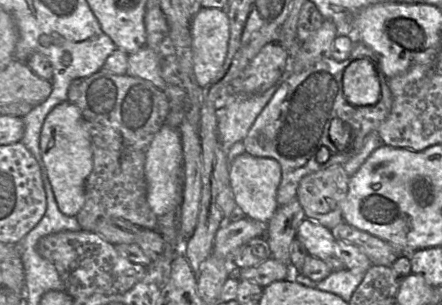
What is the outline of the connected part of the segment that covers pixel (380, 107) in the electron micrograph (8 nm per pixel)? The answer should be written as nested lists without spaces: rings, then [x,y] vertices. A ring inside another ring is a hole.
[[[356,38],[346,60],[338,62],[327,58],[300,73],[288,74],[288,78],[256,118],[242,141],[246,153],[255,157],[272,158],[280,164],[282,179],[277,190],[279,206],[297,198],[297,189],[304,176],[325,169],[323,164],[334,154],[341,152],[329,138],[329,126],[334,118],[348,123],[354,134],[364,134],[364,139],[369,133],[377,132],[380,124],[390,114],[393,104],[387,80],[375,53]],[[362,59],[371,61],[379,76],[380,98],[374,105],[353,106],[343,94],[343,74],[350,63]]]

